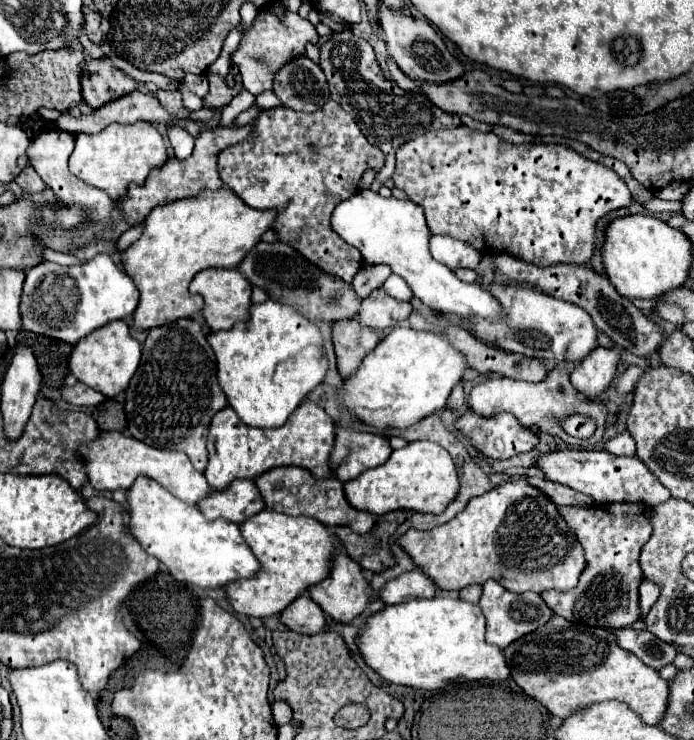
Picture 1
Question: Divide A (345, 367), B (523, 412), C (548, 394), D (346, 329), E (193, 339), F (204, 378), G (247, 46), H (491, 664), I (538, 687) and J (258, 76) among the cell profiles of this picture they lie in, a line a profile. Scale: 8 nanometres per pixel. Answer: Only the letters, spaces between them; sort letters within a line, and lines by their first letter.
A D
B C
E F
G J
H
I

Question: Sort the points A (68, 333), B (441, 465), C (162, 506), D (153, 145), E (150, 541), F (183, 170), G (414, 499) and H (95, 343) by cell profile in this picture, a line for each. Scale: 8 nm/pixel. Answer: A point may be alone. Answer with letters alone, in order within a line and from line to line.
A
B G
C E
D
F
H

